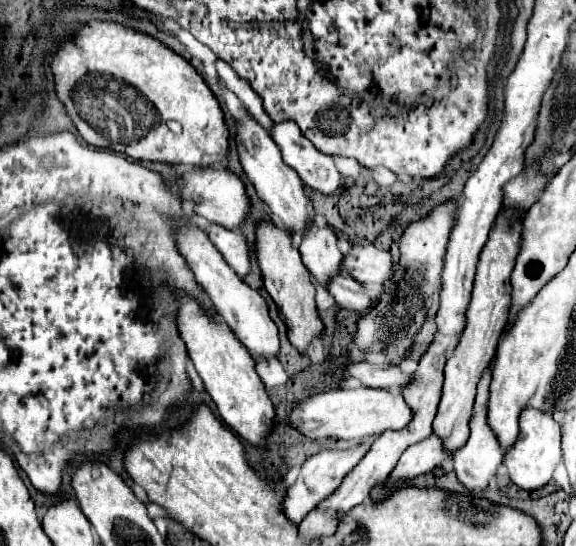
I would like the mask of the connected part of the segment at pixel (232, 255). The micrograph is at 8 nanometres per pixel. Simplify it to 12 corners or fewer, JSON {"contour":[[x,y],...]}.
{"contour":[[211,224],[209,240],[239,276],[251,272],[241,230]]}

